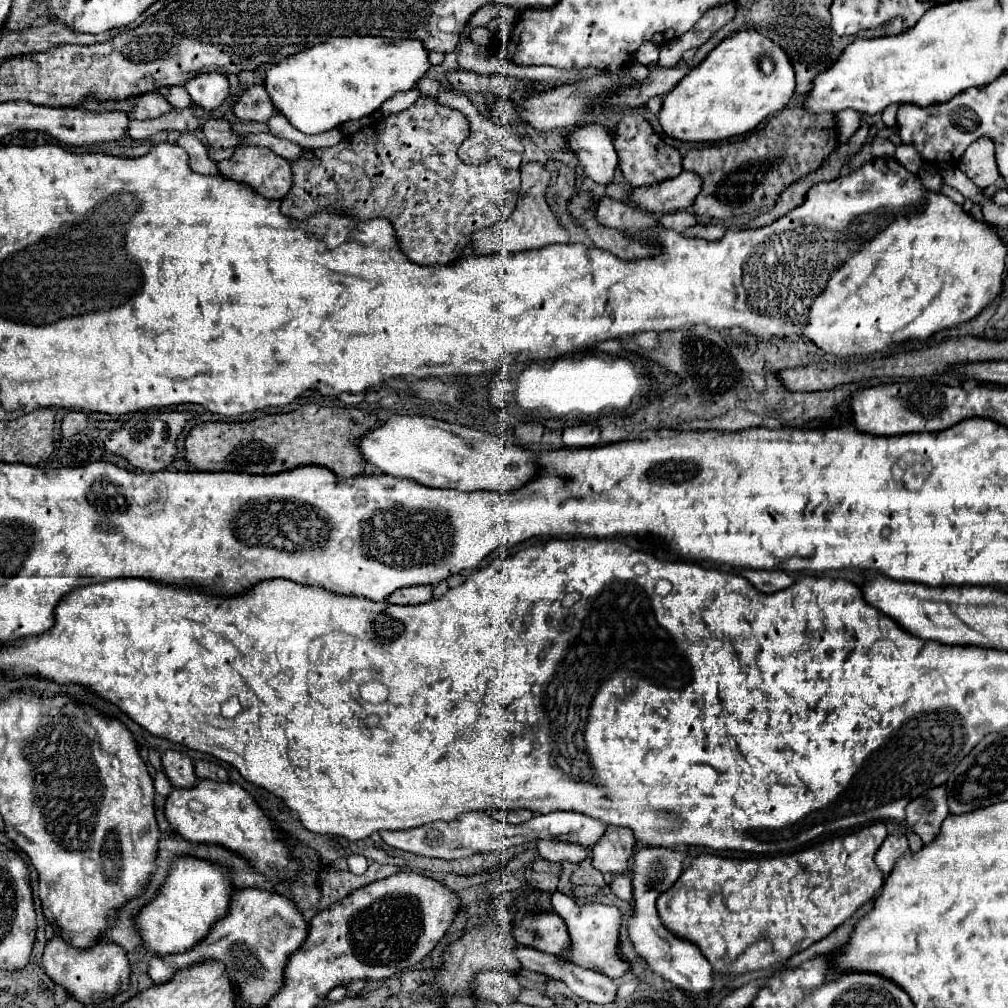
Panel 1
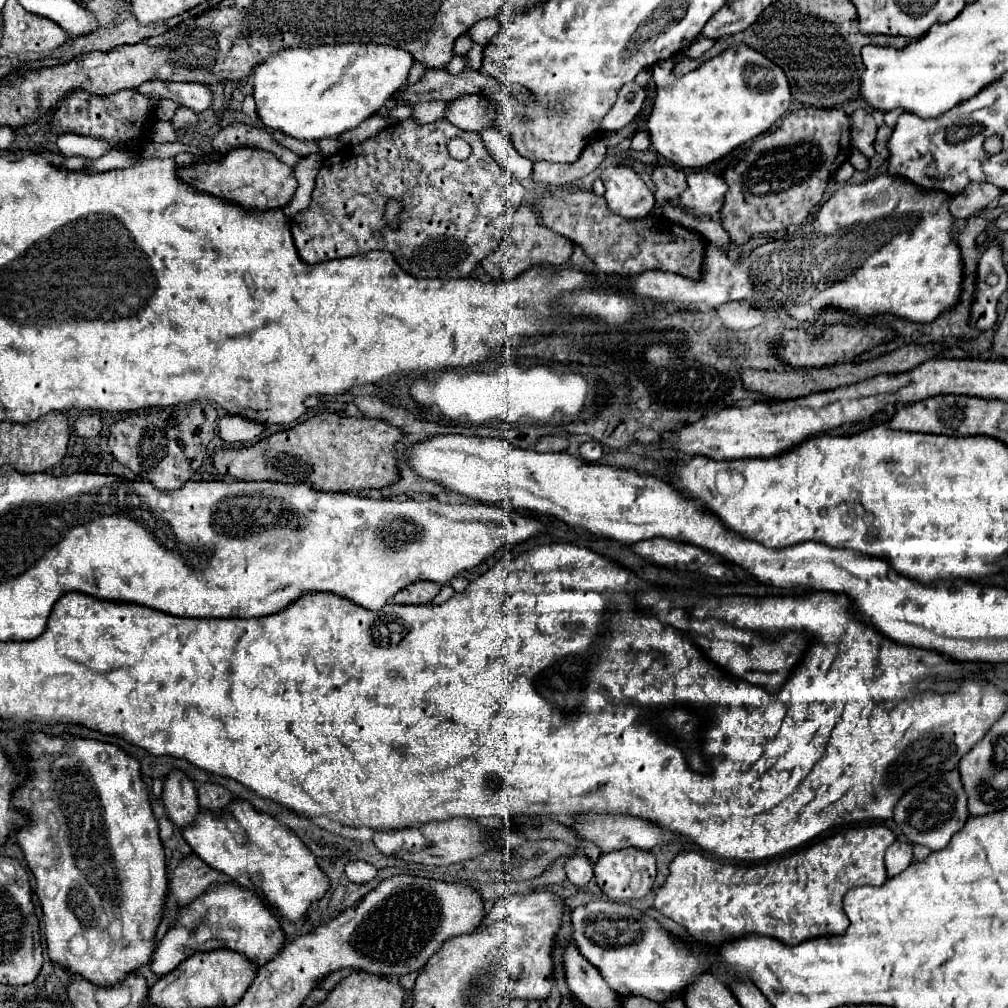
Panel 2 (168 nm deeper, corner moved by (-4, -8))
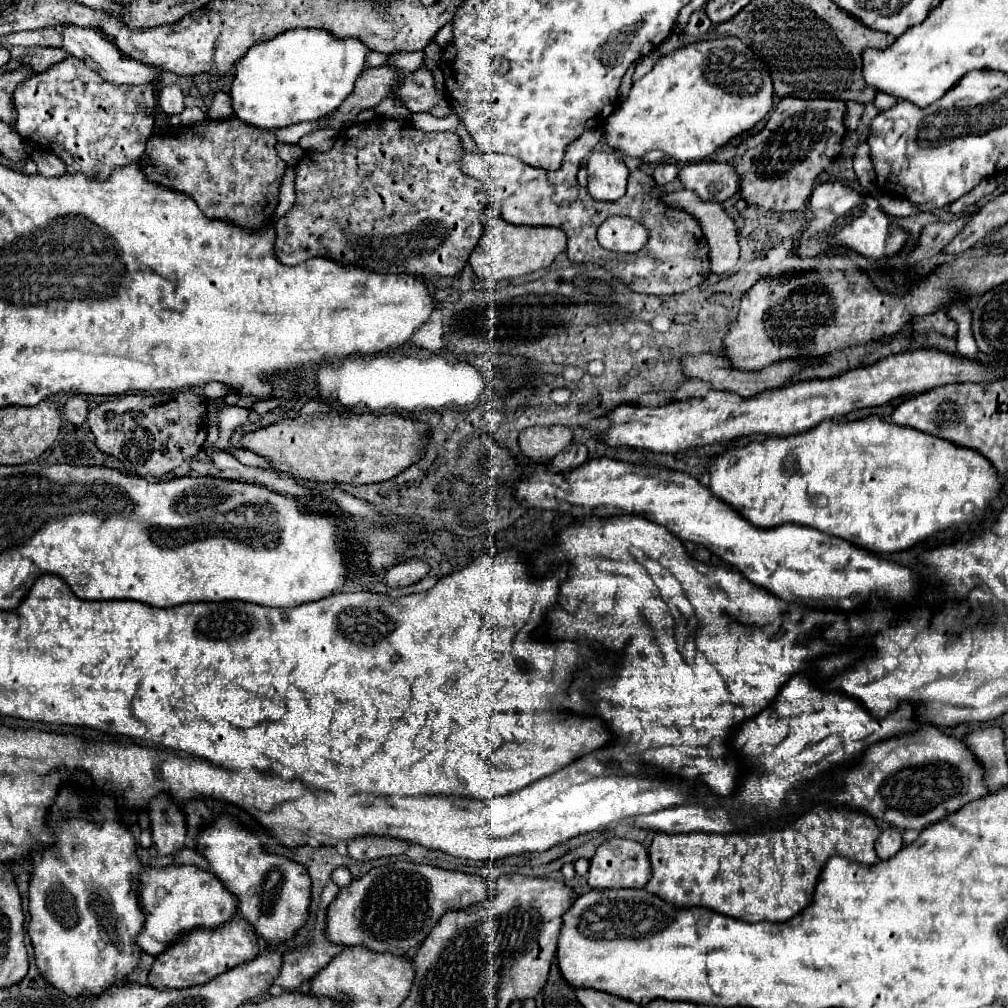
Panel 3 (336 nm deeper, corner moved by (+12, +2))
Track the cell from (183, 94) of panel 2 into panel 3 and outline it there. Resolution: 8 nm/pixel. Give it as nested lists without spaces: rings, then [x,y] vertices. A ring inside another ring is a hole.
[[[56,26],[56,30],[60,32],[62,38],[62,48],[68,50],[72,56],[84,60],[90,68],[94,68],[104,80],[112,82],[112,84],[154,84],[160,78],[160,72],[154,66],[124,58],[118,48],[114,46],[114,42],[110,38],[104,38],[104,34],[100,34],[98,30],[88,30],[88,28],[80,28],[80,26]]]

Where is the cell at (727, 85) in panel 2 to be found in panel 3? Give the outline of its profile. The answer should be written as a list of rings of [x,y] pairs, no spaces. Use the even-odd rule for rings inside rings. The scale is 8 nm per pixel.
[[[736,36],[692,42],[670,56],[656,60],[654,68],[638,80],[628,98],[608,116],[604,124],[606,140],[628,156],[644,156],[650,150],[660,150],[678,162],[698,162],[710,156],[730,138],[750,130],[772,108],[774,88],[764,62]]]

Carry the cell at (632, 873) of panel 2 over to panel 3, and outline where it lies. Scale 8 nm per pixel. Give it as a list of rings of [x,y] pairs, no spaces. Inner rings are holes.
[[[610,838],[604,840],[598,848],[596,854],[590,860],[590,870],[588,870],[588,886],[596,890],[606,890],[606,888],[644,888],[650,878],[650,862],[644,846],[634,840],[626,838]]]

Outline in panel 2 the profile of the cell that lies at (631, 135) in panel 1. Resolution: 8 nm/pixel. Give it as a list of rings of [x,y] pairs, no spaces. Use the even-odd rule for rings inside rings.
[[[654,166],[652,170],[652,180],[656,184],[656,208],[652,210],[654,214],[660,214],[658,204],[662,200],[676,200],[684,188],[686,188],[686,174],[680,168],[674,166]]]

